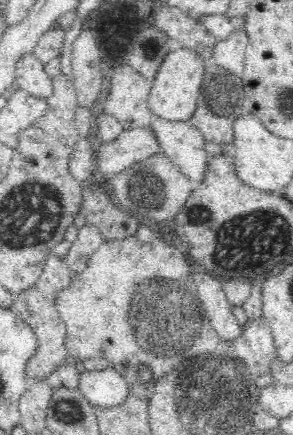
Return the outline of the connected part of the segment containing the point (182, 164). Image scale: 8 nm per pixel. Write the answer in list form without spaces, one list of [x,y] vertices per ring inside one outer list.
[[[157,115],[152,116],[147,128],[158,142],[159,154],[167,154],[192,186],[199,184],[207,168],[203,134],[187,120],[173,122]]]

